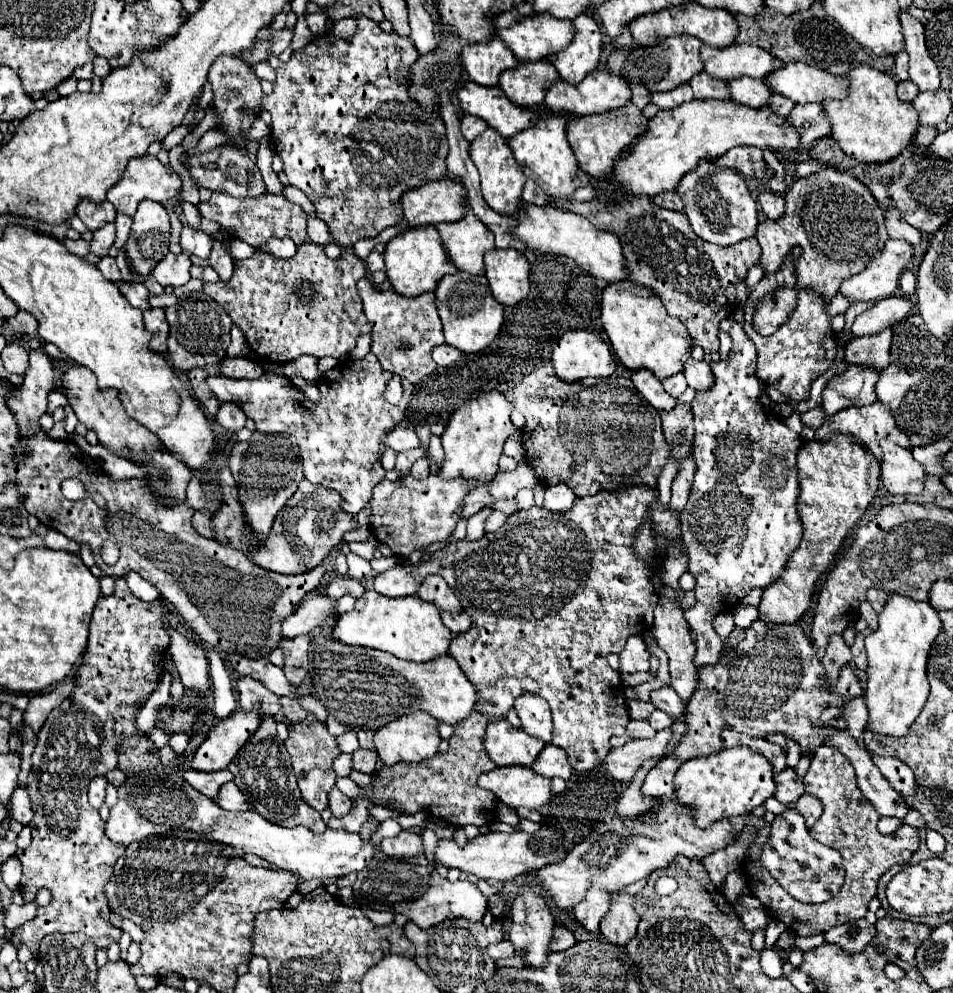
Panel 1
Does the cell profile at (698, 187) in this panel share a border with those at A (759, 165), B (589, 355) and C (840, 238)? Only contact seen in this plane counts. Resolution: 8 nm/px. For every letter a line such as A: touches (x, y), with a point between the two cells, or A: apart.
A: touches (731, 170)
B: apart
C: touches (757, 226)

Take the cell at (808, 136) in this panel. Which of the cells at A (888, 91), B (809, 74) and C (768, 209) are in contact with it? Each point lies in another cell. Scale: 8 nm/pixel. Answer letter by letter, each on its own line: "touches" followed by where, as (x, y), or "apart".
A: touches (828, 117)
B: touches (808, 103)
C: apart

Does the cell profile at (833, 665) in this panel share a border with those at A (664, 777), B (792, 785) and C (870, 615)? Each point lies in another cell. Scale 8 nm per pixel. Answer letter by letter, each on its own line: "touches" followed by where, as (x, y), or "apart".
A: touches (825, 672)
B: apart
C: apart

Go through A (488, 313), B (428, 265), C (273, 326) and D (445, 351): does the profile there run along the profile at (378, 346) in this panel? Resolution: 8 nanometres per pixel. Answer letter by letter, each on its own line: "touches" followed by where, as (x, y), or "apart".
A: touches (439, 317)
B: touches (410, 297)
C: touches (362, 303)
D: touches (431, 353)

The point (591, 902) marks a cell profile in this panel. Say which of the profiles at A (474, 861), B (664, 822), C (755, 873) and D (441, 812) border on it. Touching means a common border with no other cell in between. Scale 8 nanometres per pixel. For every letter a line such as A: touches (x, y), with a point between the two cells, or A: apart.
A: apart
B: touches (588, 890)
C: apart
D: apart

